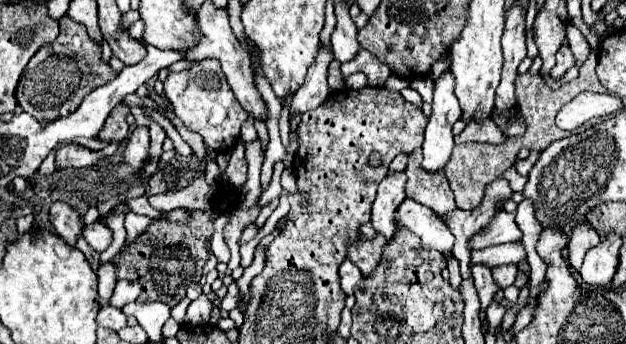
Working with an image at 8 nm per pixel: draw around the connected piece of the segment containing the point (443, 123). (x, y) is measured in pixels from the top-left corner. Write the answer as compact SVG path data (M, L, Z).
M447 69L439 79L435 79L433 101L431 101L433 113L425 127L423 167L427 171L443 171L453 151L451 127L463 115L453 91L455 91L455 75L451 75L451 69Z

